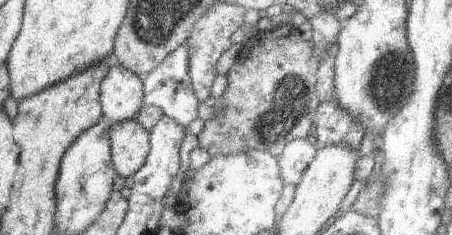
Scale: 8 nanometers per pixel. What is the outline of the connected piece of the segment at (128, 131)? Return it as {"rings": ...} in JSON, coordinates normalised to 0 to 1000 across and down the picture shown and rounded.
{"rings":[[[294,506],[248,523],[241,574],[254,736],[277,757],[299,745],[323,689],[332,562]]]}

